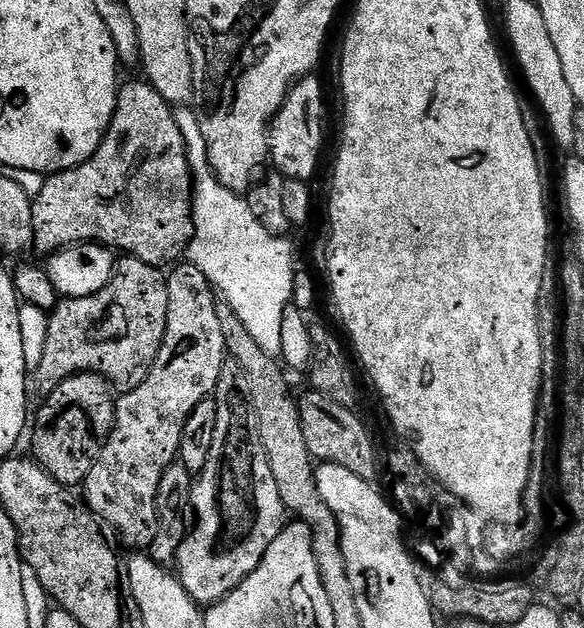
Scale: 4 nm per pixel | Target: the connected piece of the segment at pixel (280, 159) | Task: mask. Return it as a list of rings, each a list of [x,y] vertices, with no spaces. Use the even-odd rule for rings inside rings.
[[[317,75],[302,77],[286,95],[282,108],[270,123],[269,163],[275,164],[288,180],[313,181],[314,171],[318,168],[318,159],[322,156],[322,115],[326,108],[322,105],[322,84]]]

